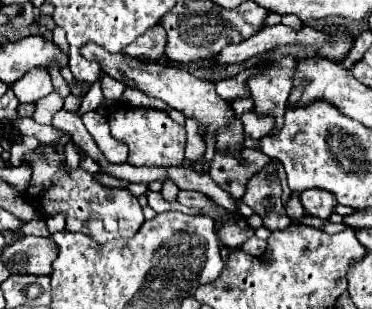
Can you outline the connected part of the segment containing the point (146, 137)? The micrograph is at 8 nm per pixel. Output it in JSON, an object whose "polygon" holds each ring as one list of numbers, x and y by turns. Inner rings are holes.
{"polygon":[[120,105,112,115,108,115,110,131,112,137,120,139,122,143,128,145,130,155,127,163,136,167,172,167,178,165,176,161,184,161,184,145,186,145,186,129,184,125,176,123,174,119,168,117,166,111,158,109,146,109,146,107,130,107,130,105]]}

